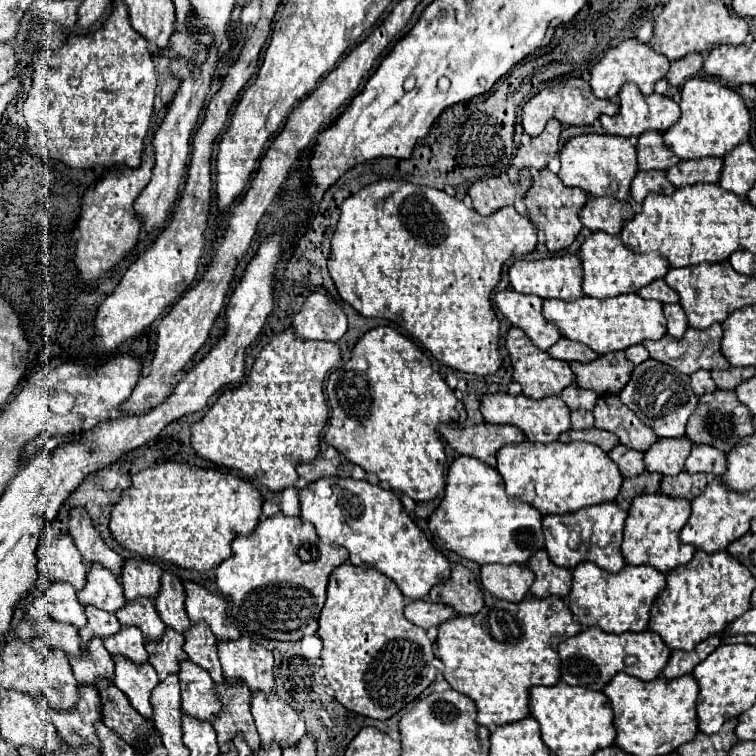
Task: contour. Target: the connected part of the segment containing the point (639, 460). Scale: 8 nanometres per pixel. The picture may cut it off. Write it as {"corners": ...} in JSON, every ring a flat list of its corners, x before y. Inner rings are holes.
{"corners":[[619,445,615,447,609,457,619,465,623,477,635,477,645,473,645,463,643,463,643,451,635,451,631,447]]}

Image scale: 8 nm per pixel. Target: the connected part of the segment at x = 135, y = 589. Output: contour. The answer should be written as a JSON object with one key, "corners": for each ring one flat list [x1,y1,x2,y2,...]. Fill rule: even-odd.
{"corners":[[129,557,123,563,123,571,119,575,119,583,123,585,123,593,127,601,149,597,155,599,159,593,159,581,161,581,161,565,151,563,153,559,143,557]]}

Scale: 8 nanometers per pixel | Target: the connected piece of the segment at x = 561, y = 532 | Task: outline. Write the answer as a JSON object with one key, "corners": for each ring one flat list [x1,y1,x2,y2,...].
{"corners":[[617,503,591,505,591,507,583,507,575,513,547,515,547,517,543,517,545,549,551,555,551,561,559,567,575,569,579,563,591,561,605,571,619,573,627,565,621,555,625,519,627,519,627,511,617,507]]}

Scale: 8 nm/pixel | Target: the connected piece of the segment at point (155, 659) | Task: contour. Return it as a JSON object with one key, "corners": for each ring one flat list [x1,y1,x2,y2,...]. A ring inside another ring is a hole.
{"corners":[[171,627,165,629,165,635,159,641,145,643,149,653,149,663,155,667,161,681,169,673,179,673,179,663,187,659,183,651,183,643,185,643,185,637]]}

